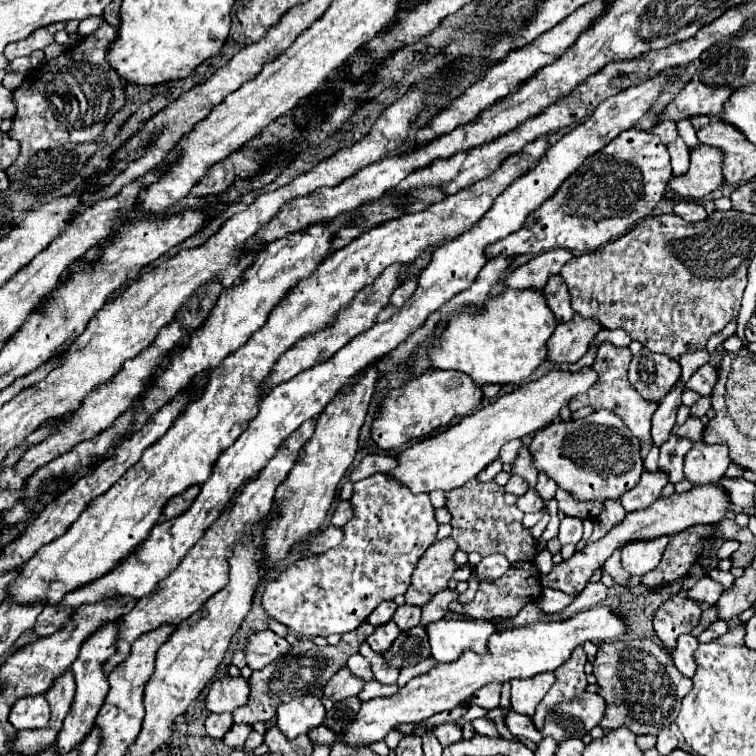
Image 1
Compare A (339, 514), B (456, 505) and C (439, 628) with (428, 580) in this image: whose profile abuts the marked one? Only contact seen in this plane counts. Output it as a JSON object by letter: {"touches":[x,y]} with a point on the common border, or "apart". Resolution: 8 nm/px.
{"A":"apart","B":{"touches":[454,541]},"C":"apart"}

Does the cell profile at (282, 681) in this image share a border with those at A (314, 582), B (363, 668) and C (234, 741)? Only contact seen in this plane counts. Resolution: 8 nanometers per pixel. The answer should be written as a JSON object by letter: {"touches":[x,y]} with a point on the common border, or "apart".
{"A":{"touches":[350,631]},"B":{"touches":[350,657]},"C":{"touches":[243,723]}}

